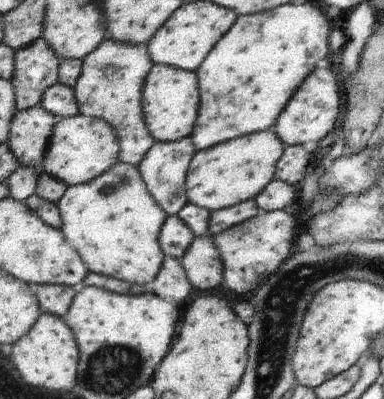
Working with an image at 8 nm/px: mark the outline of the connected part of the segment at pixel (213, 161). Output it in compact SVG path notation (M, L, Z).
M267 129L197 151L189 165L185 184L189 203L213 212L253 200L275 179L277 162L283 158L285 149L286 144L276 132Z

